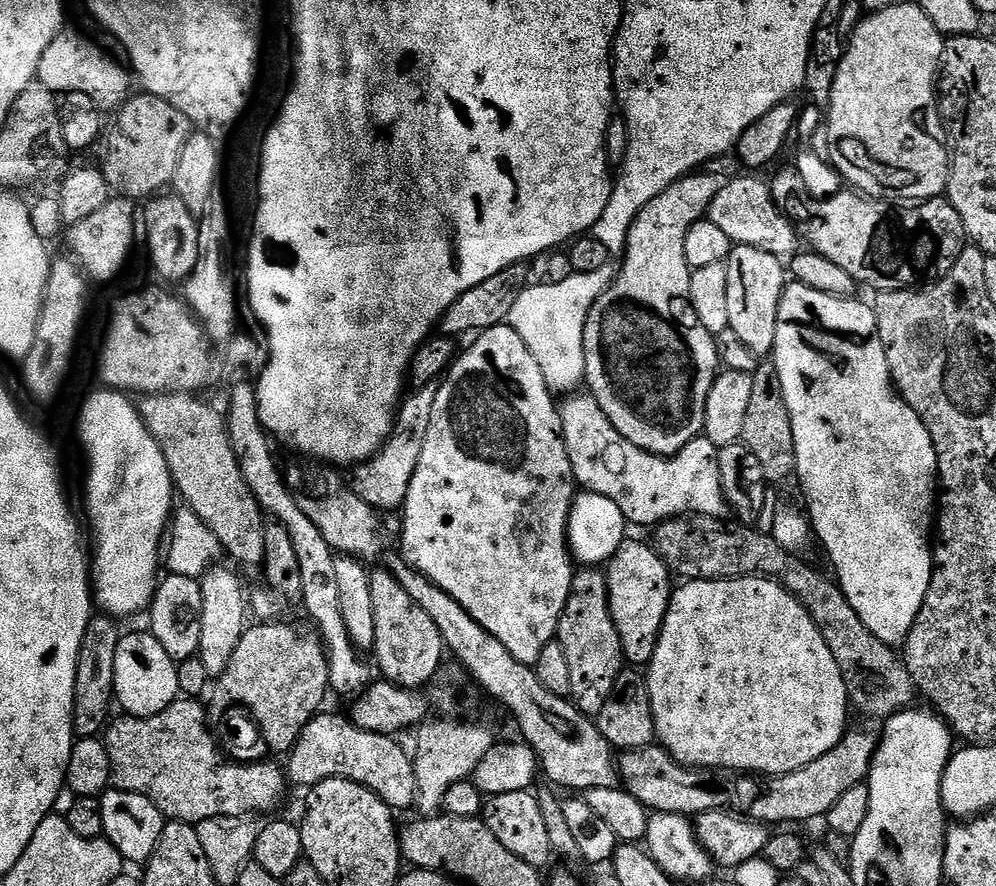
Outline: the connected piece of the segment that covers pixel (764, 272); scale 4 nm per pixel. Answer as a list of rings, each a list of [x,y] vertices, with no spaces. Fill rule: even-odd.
[[[737,244],[726,263],[726,299],[730,301],[728,326],[753,355],[759,358],[771,357],[778,326],[778,306],[786,287],[785,261],[774,254],[766,254],[766,250]]]

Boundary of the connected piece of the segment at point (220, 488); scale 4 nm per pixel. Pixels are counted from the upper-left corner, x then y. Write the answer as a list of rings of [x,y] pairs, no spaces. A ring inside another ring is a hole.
[[[154,392],[143,397],[138,404],[138,413],[148,433],[152,435],[164,455],[168,472],[172,476],[175,491],[183,503],[208,527],[220,543],[225,553],[229,552],[240,564],[263,565],[266,554],[264,526],[265,513],[254,498],[252,491],[242,478],[237,462],[233,458],[232,447],[228,442],[226,420],[208,404],[200,401],[201,397],[187,392]]]

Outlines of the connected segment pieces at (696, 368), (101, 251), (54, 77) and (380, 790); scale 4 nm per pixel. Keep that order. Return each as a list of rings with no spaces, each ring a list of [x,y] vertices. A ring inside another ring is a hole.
[[[689,174],[650,202],[641,212],[628,235],[628,246],[622,256],[628,261],[620,268],[604,295],[596,300],[584,331],[587,391],[602,406],[602,410],[618,434],[634,446],[655,456],[676,456],[694,438],[701,436],[706,418],[706,398],[714,386],[721,367],[717,337],[711,336],[698,322],[690,302],[692,267],[686,262],[686,233],[694,222],[705,219],[722,185],[721,177]]]
[[[109,198],[106,202],[106,206],[102,206],[102,210],[94,210],[94,214],[90,214],[90,218],[82,218],[82,222],[78,222],[77,224],[71,225],[67,229],[66,237],[68,236],[68,248],[71,255],[74,257],[77,264],[80,265],[84,270],[84,275],[88,277],[89,281],[96,282],[96,280],[112,280],[116,275],[119,274],[120,271],[124,268],[124,263],[128,260],[128,255],[131,254],[132,248],[134,252],[134,245],[136,244],[136,235],[134,234],[134,222],[136,221],[136,209],[137,205],[133,203],[131,200],[126,200],[123,198]]]
[[[71,26],[65,27],[54,38],[54,42],[46,46],[42,62],[38,62],[36,80],[46,90],[57,94],[86,94],[86,98],[90,98],[90,102],[94,102],[101,113],[115,113],[133,95],[134,77],[107,47],[104,48],[99,48],[90,37],[75,32]]]
[[[318,714],[306,726],[287,757],[286,776],[300,788],[311,790],[324,780],[349,780],[368,788],[380,796],[393,810],[416,808],[419,792],[416,766],[411,755],[404,753],[399,739],[383,736],[377,732],[362,730],[347,715],[324,716]]]

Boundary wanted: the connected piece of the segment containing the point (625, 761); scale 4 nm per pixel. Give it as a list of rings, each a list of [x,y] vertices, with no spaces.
[[[845,731],[834,750],[826,750],[822,758],[785,776],[729,778],[720,770],[688,768],[679,764],[663,746],[649,746],[619,753],[620,779],[630,795],[656,814],[695,818],[701,812],[714,812],[721,806],[736,810],[739,804],[748,803],[751,819],[765,826],[784,826],[787,820],[816,820],[819,816],[821,819],[827,817],[830,806],[834,806],[850,786],[865,783],[872,769],[877,737],[868,732],[852,731]]]

